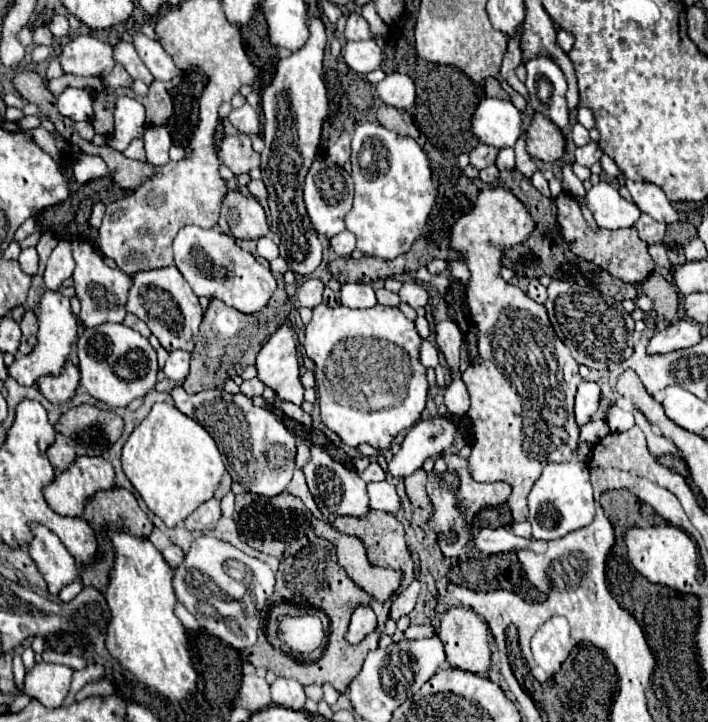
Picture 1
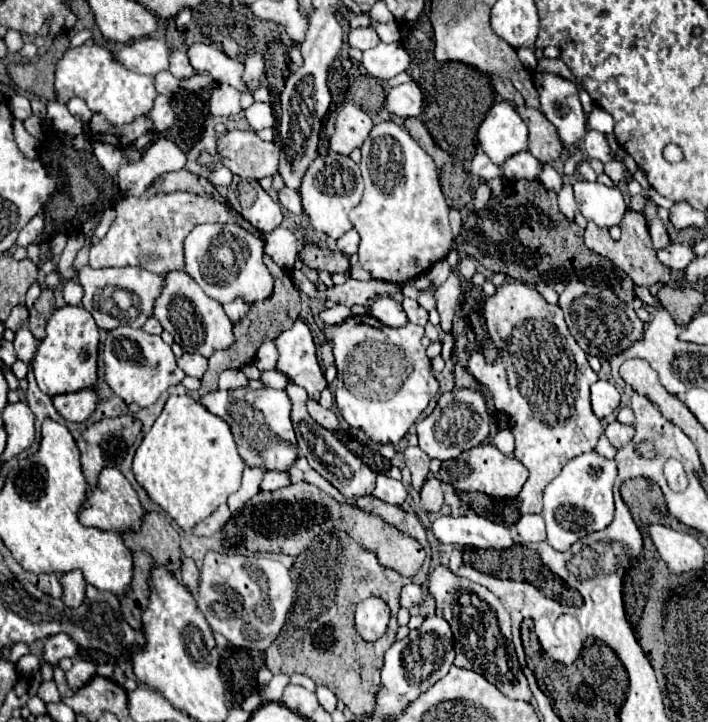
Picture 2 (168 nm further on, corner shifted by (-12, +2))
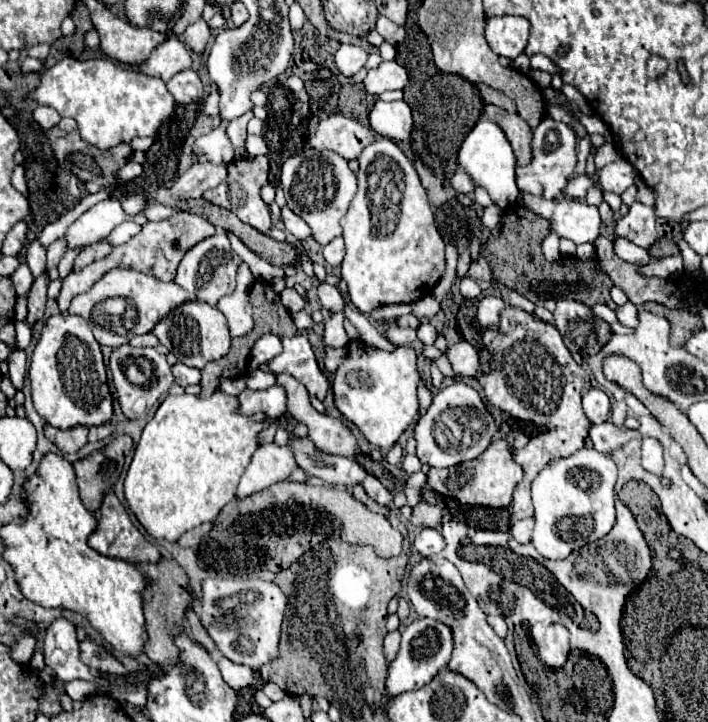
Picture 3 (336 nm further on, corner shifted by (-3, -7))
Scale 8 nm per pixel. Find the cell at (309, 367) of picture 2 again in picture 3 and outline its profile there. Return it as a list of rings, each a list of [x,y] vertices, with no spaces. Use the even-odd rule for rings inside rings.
[[[305,335],[283,337],[281,343],[283,343],[283,351],[269,361],[269,371],[275,375],[279,373],[293,375],[299,383],[307,387],[309,395],[323,401],[329,389],[329,381],[323,375],[321,367],[317,365],[317,359],[313,355],[307,337]]]

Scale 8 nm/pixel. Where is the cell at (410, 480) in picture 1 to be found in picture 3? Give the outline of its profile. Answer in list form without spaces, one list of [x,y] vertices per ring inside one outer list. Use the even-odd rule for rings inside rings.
[[[419,501],[413,507],[411,515],[413,525],[423,525],[423,527],[437,527],[441,523],[441,509],[435,505],[429,505],[425,501]]]

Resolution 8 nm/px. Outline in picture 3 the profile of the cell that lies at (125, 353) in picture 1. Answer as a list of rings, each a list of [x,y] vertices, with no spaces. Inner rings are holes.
[[[125,343],[113,349],[111,359],[109,359],[109,371],[111,371],[115,391],[117,391],[121,411],[127,419],[145,417],[147,411],[159,401],[159,397],[167,393],[169,387],[173,385],[171,367],[165,361],[165,355],[159,355],[153,347],[133,347]]]

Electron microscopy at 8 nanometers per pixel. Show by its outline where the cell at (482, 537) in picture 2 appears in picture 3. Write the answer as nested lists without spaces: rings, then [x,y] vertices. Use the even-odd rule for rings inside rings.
[[[425,527],[413,541],[413,549],[417,549],[423,557],[433,557],[437,553],[443,551],[443,535],[439,529],[431,529],[431,527]]]

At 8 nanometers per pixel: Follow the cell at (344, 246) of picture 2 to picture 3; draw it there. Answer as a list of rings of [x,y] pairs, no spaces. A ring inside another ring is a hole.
[[[337,237],[333,239],[329,245],[323,247],[323,257],[329,265],[333,267],[339,267],[343,257],[345,257],[345,243],[343,243],[343,237]]]

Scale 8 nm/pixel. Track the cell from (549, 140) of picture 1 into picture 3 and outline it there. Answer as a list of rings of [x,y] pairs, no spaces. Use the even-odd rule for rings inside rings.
[[[487,105],[485,115],[505,131],[505,135],[515,151],[517,165],[529,165],[531,163],[531,133],[533,133],[533,129],[519,115],[511,115],[495,105]]]

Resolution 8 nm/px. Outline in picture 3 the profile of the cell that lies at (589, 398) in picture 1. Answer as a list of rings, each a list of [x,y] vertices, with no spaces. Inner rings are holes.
[[[589,389],[583,397],[583,411],[589,419],[589,423],[603,423],[609,419],[611,413],[611,405],[609,405],[609,397],[605,391],[601,389]]]

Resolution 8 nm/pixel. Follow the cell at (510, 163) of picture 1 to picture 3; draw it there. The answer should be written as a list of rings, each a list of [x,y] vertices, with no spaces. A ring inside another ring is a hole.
[[[543,117],[543,121],[533,129],[533,161],[527,167],[517,167],[516,184],[523,193],[541,195],[545,199],[555,199],[567,185],[569,175],[575,171],[577,163],[577,137],[575,131],[563,123],[555,121],[553,117]]]

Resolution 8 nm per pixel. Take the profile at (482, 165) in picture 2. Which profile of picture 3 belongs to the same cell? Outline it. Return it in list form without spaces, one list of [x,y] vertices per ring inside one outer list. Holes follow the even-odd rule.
[[[457,169],[455,175],[451,177],[451,185],[459,191],[459,193],[473,193],[475,189],[475,183],[471,181],[471,177],[463,171],[463,169]]]

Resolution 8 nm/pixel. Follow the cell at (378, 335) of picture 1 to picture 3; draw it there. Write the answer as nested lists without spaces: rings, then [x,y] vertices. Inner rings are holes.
[[[355,339],[349,341],[347,357],[333,377],[335,407],[349,423],[361,431],[361,435],[365,435],[373,447],[387,451],[417,419],[417,383],[419,371],[417,353],[413,347],[401,345],[395,347],[395,351],[385,351]]]

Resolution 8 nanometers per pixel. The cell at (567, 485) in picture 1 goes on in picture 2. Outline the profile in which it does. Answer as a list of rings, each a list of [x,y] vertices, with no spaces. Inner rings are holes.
[[[584,452],[570,460],[564,470],[544,488],[544,510],[542,516],[546,520],[546,542],[558,550],[568,550],[576,540],[586,534],[604,530],[614,520],[614,480],[618,468],[616,460],[608,460],[598,452]]]

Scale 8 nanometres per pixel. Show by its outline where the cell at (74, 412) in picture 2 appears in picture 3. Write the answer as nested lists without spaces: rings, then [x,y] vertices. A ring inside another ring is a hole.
[[[45,425],[45,437],[67,453],[81,449],[87,441],[87,433],[89,429],[85,425],[77,425],[75,429],[55,429],[53,425]]]

